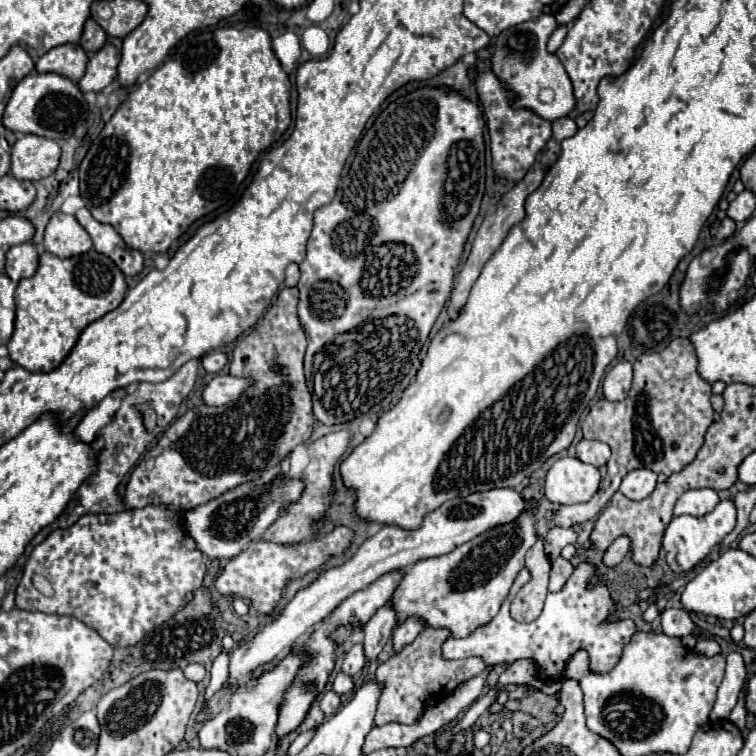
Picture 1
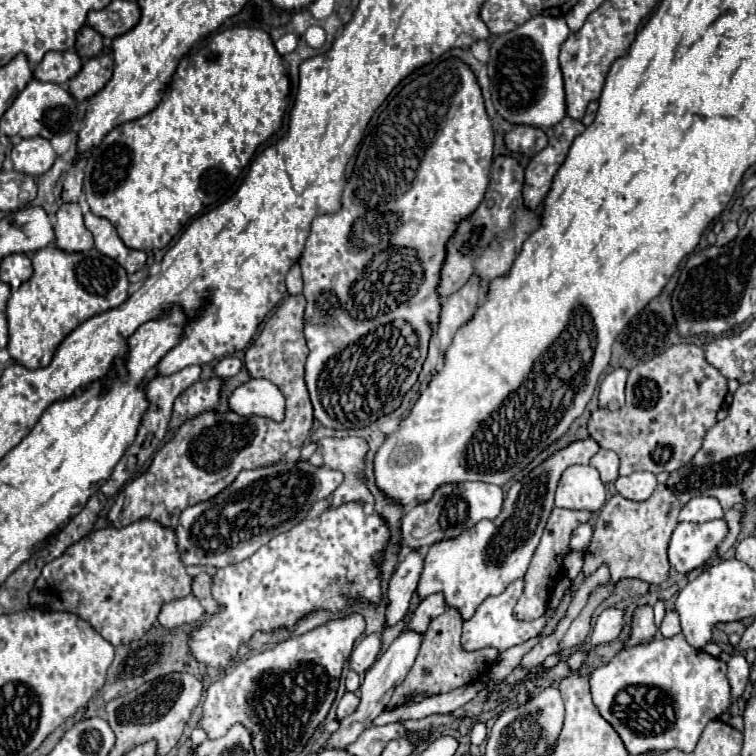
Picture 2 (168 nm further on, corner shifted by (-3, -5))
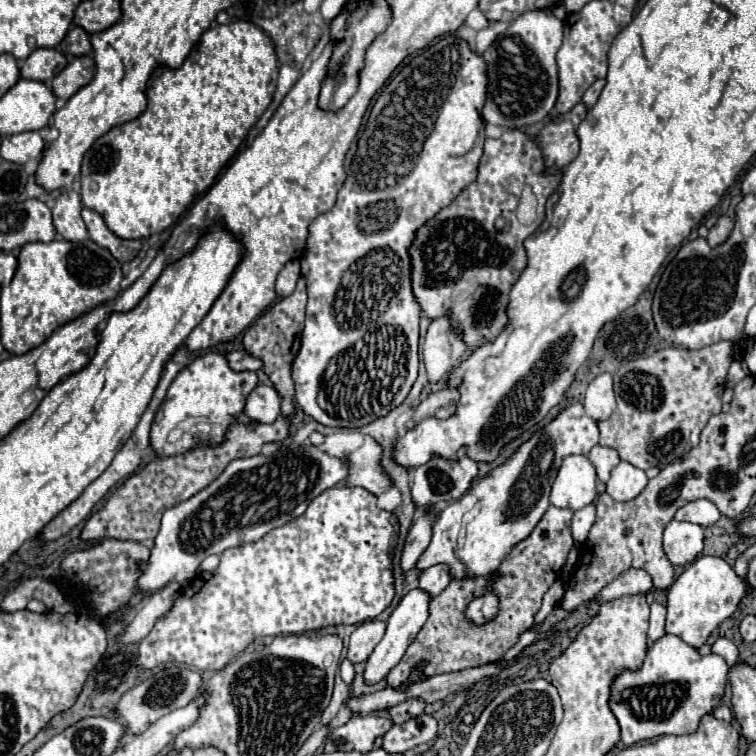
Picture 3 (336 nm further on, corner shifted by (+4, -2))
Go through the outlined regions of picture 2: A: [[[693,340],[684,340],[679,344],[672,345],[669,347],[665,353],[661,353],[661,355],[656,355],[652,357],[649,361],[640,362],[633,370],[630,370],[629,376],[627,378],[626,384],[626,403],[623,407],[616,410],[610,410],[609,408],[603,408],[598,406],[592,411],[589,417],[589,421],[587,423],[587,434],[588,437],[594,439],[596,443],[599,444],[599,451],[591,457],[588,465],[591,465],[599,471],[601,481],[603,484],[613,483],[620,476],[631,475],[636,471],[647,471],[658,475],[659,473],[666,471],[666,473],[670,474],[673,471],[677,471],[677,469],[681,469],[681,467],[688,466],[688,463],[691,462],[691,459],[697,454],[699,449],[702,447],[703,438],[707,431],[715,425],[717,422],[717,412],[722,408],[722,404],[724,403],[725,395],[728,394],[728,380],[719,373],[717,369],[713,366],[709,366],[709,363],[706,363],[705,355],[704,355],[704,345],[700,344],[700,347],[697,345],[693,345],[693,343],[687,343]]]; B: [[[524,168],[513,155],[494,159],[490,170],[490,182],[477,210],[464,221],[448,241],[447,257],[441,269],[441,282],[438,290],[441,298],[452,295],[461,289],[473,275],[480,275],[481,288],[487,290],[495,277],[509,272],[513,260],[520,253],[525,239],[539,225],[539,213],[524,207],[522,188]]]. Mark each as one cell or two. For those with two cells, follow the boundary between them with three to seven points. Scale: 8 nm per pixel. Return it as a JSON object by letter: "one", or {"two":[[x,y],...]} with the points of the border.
{"A":{"two":[[600,448],[612,450],[616,454],[619,460],[617,470],[619,476]]},"B":"one"}

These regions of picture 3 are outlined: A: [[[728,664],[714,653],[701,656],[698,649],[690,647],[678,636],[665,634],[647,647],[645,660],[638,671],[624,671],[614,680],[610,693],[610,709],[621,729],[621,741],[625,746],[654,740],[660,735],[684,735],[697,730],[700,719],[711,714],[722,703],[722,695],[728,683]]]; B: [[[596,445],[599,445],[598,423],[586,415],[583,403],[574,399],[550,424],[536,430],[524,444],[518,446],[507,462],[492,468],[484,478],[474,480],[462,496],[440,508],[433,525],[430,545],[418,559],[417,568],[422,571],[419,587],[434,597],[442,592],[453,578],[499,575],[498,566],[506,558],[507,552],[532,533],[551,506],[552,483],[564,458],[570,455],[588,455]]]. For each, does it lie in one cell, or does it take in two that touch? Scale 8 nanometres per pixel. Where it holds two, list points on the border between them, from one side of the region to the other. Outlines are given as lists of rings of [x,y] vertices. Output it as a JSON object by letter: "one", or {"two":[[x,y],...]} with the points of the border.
{"A":"one","B":{"two":[[422,571],[431,564],[443,562],[449,567],[450,574],[453,577]]}}

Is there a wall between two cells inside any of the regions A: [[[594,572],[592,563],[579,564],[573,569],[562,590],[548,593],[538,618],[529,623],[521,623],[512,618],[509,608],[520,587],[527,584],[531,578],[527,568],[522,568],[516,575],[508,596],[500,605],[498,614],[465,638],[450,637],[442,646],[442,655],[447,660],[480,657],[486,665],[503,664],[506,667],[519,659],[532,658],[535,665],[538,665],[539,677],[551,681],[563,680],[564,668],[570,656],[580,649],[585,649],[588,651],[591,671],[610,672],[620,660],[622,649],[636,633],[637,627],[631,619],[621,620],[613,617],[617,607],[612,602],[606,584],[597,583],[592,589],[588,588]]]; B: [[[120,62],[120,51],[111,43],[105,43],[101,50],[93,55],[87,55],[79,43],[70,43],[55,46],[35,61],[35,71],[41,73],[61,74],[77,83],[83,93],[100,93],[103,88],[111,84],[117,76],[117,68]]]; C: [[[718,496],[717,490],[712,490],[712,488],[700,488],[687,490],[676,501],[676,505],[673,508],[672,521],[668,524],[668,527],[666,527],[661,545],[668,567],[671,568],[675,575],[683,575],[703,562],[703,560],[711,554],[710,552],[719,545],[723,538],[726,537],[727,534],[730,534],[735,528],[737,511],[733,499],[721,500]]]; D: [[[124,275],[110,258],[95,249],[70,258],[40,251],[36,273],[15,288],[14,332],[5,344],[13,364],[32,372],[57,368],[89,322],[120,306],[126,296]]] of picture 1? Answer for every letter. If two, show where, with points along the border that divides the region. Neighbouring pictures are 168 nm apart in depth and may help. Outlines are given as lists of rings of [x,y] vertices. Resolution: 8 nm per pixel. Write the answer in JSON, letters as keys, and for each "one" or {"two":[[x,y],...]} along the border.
{"A":"one","B":{"two":[[90,56],[84,70],[77,83]]},"C":{"two":[[721,501],[708,513],[702,515],[683,514],[673,516]]},"D":"one"}

